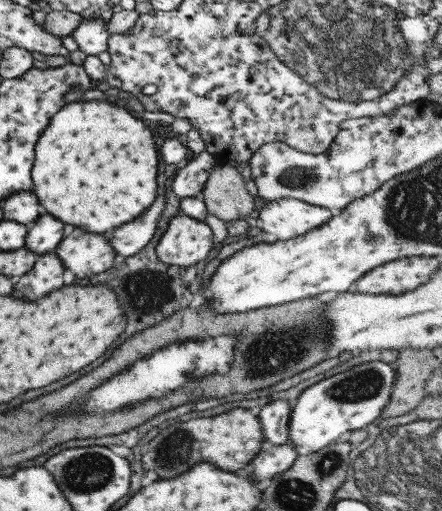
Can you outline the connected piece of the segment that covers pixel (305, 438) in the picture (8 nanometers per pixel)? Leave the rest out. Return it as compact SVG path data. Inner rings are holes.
M370 361L306 387L292 402L287 442L296 448L298 454L307 454L336 442L344 432L364 429L384 409L395 376L392 364Z

